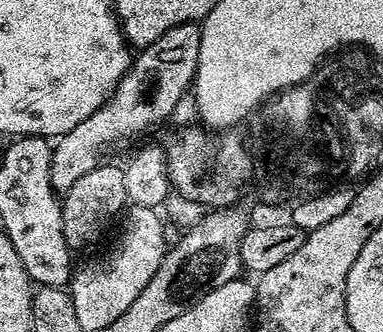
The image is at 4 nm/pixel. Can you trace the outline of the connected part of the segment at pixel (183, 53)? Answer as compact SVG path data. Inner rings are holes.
M198 22L182 23L169 29L153 45L142 48L132 58L127 72L121 77L117 89L85 121L81 121L69 133L58 136L51 149L49 177L57 193L73 189L79 178L85 177L104 162L103 154L118 143L127 143L150 127L163 123L179 107L183 94L192 90L197 73L197 61L201 53L201 27Z

